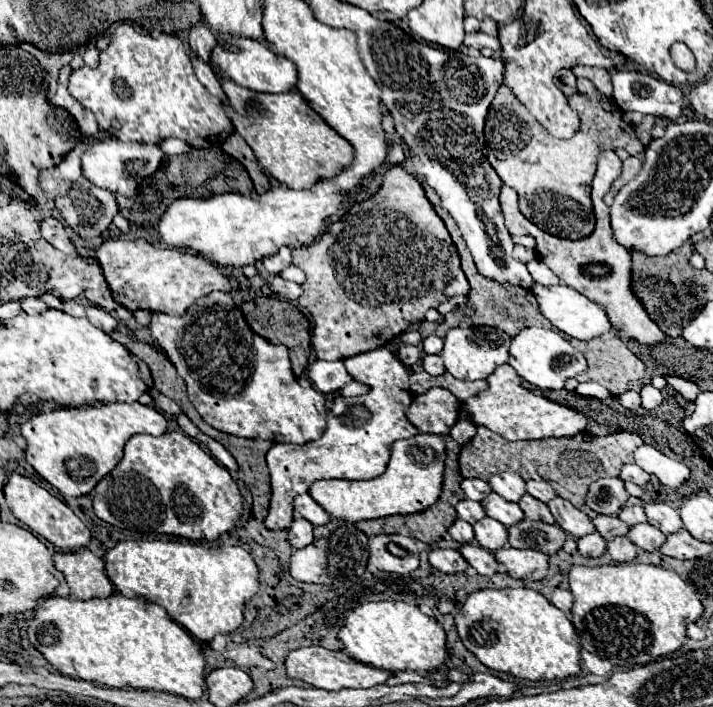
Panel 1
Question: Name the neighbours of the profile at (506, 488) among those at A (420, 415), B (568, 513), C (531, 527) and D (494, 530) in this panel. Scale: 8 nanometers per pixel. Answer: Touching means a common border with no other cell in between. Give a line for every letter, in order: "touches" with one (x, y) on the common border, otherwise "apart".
A: apart
B: apart
C: apart
D: apart

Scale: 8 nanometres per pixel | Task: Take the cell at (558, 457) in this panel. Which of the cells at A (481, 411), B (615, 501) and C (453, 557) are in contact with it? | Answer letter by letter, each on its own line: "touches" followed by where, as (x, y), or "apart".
A: touches (527, 439)
B: touches (595, 481)
C: apart

